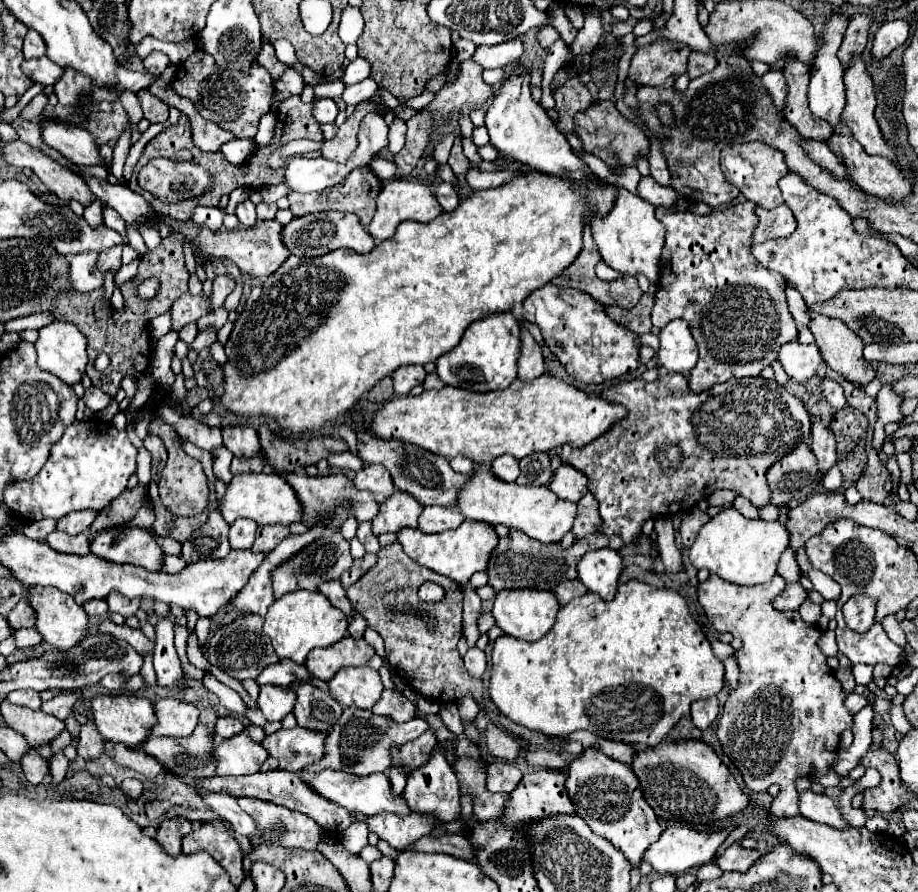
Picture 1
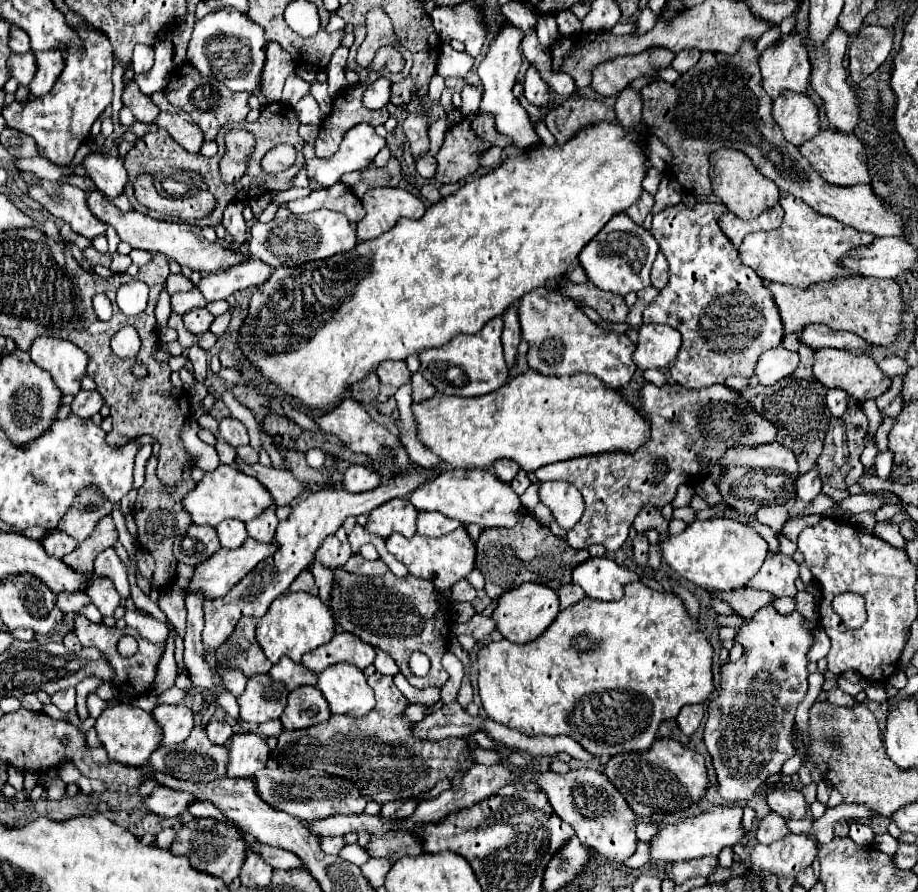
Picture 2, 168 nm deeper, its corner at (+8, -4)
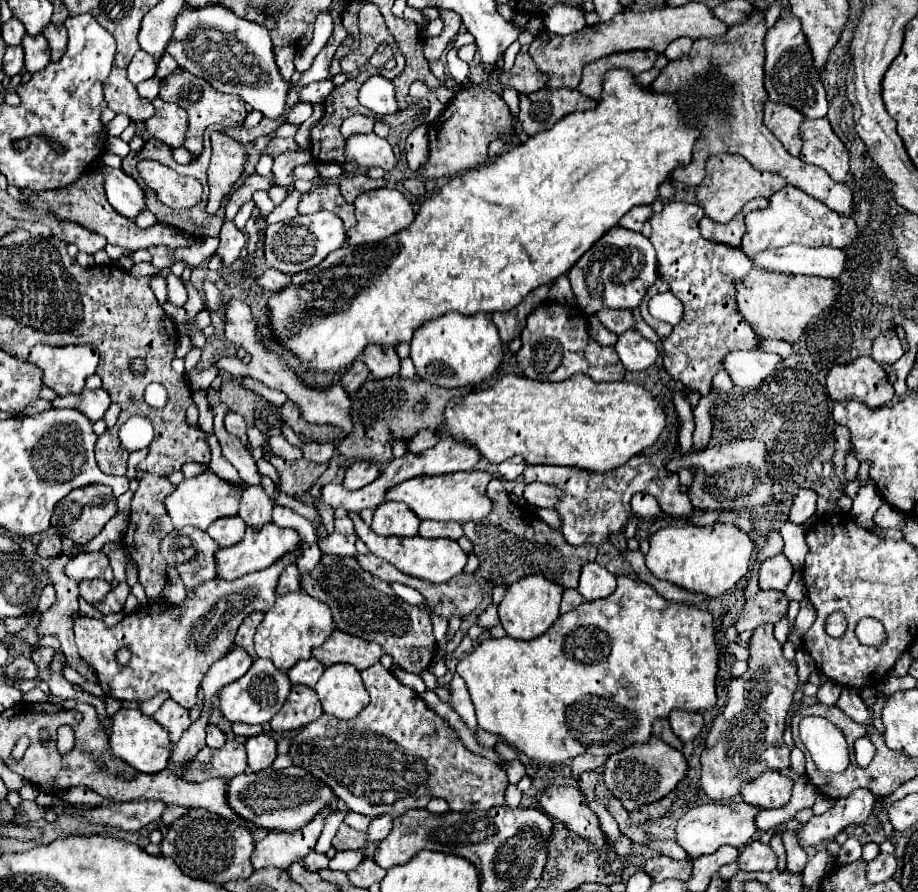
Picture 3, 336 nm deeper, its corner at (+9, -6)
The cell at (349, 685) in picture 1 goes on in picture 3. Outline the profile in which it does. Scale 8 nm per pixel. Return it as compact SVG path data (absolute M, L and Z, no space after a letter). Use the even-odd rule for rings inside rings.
M339 663L325 669L315 685L323 711L333 717L353 719L369 705L369 693L353 665Z

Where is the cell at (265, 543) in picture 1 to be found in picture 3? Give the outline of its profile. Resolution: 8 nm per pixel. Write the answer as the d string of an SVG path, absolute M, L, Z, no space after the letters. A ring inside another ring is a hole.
M247 487L241 497L241 511L239 517L245 521L247 527L259 531L263 525L271 523L273 505L265 495L263 487Z

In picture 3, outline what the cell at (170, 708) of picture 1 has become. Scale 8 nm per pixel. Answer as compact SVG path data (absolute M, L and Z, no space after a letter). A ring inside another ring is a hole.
M165 701L161 705L161 709L153 715L153 719L169 731L169 739L171 739L173 745L181 739L185 729L191 725L189 711L185 707L181 707L179 703L175 703L175 701Z

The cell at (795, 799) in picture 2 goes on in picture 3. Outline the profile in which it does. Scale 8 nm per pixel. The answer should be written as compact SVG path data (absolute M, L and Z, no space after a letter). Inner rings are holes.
M767 771L765 775L747 783L741 789L741 797L745 803L755 807L763 807L763 805L783 807L791 799L791 789L793 789L791 779L783 777L777 771Z

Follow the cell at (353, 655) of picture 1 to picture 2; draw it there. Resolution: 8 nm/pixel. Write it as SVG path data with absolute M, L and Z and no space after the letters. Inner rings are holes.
M344 631L344 633L336 633L330 643L306 653L306 657L302 657L302 665L306 665L314 673L322 673L326 667L340 661L352 663L358 669L366 669L374 661L374 657L376 657L376 649L372 645Z

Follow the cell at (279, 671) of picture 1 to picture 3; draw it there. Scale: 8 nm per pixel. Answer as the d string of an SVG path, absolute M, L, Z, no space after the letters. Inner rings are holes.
M305 659L305 661L299 661L299 663L295 663L289 671L287 671L287 675L289 675L289 679L291 679L291 683L293 685L309 685L309 687L315 687L317 685L317 681L321 679L321 675L323 675L323 671L325 671L325 665L321 665L317 659Z

